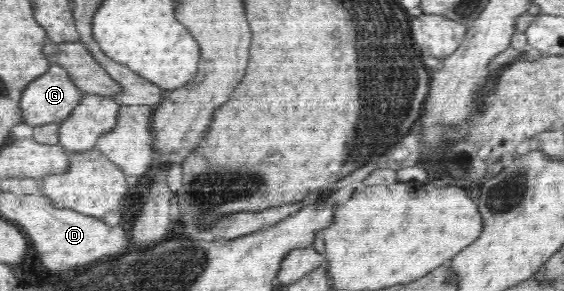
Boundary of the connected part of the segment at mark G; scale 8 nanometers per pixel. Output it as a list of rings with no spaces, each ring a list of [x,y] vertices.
[[[51,64],[46,73],[31,81],[22,91],[19,108],[21,111],[21,122],[35,128],[49,123],[63,122],[79,104],[83,93],[71,80],[69,73],[61,66]]]

